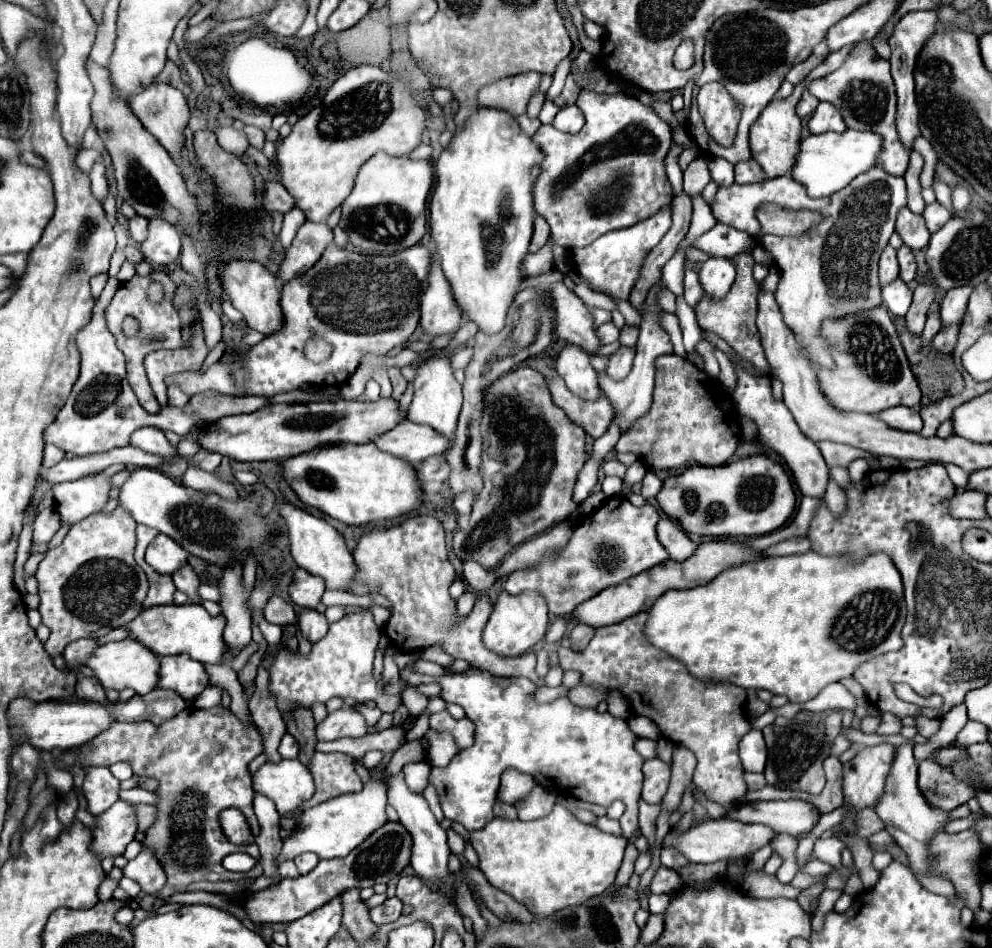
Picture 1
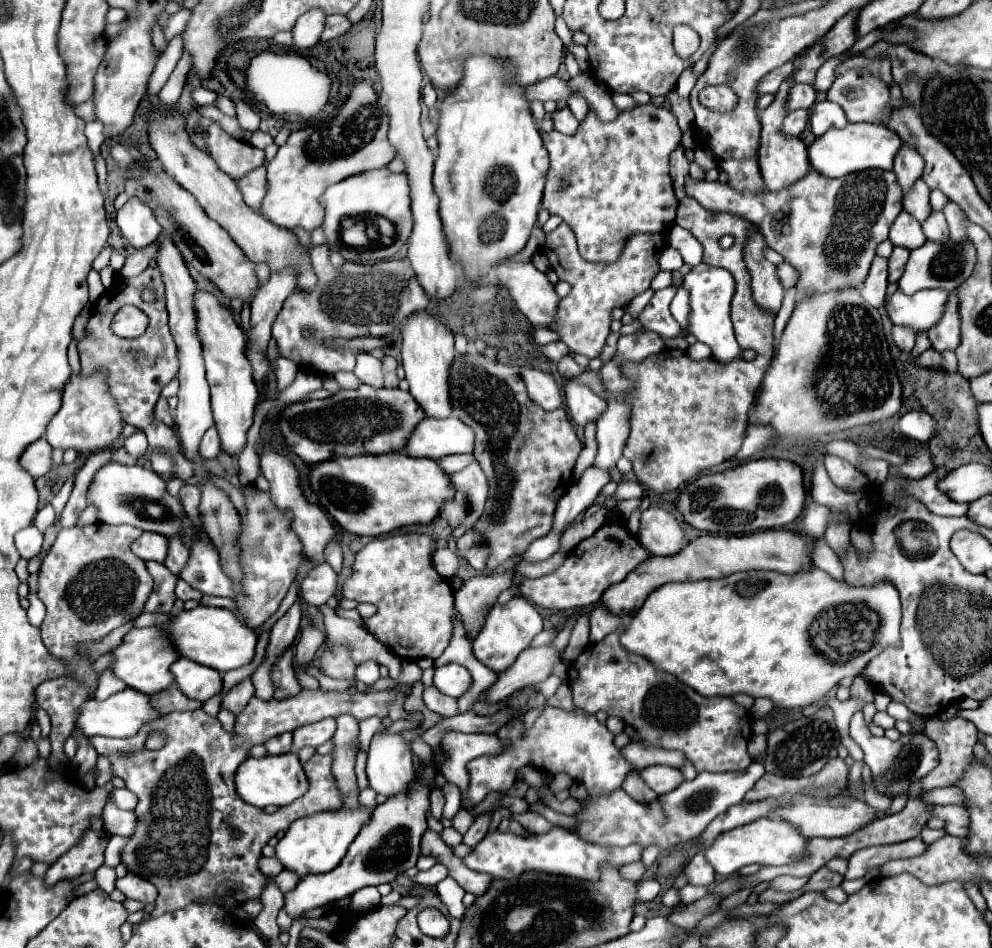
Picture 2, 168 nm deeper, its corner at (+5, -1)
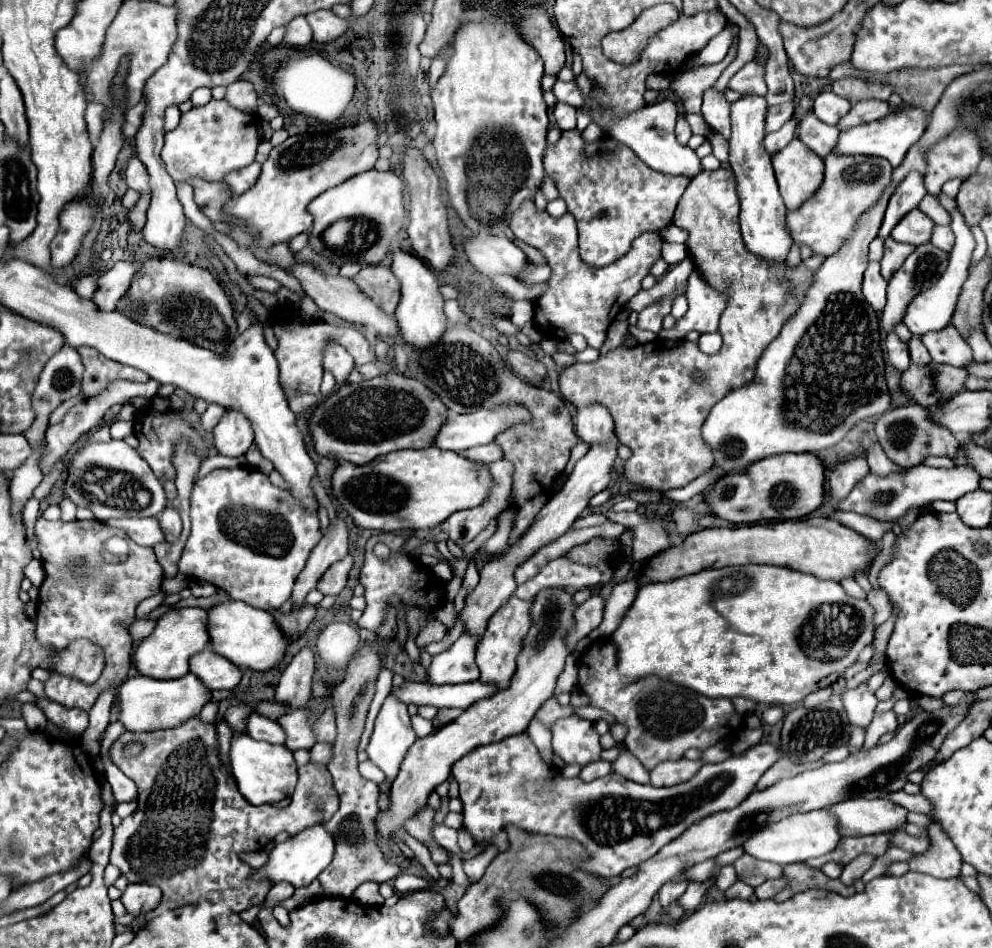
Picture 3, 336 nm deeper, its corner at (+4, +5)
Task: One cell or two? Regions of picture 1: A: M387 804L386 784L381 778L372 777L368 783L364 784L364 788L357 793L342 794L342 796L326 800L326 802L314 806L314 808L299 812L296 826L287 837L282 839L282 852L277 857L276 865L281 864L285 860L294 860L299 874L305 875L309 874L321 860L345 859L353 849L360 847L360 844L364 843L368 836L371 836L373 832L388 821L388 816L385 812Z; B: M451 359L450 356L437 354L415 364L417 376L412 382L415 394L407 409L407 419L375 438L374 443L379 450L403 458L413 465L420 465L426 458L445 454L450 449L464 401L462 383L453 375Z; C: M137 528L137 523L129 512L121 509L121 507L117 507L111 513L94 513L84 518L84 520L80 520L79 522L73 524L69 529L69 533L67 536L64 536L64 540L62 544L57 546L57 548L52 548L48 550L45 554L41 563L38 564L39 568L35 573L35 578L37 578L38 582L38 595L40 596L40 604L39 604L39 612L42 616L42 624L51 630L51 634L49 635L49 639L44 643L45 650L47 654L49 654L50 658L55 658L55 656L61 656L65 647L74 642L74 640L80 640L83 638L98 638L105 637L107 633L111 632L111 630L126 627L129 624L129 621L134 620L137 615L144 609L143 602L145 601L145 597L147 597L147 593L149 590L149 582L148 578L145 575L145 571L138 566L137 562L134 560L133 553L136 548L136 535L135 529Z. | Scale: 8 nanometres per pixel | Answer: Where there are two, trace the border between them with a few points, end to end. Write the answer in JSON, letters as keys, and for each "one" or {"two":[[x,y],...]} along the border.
{"A":{"two":[[293,859],[300,853],[310,851],[319,860]]},"B":{"two":[[407,419],[429,425],[441,434],[446,435],[451,441]]},"C":"one"}

